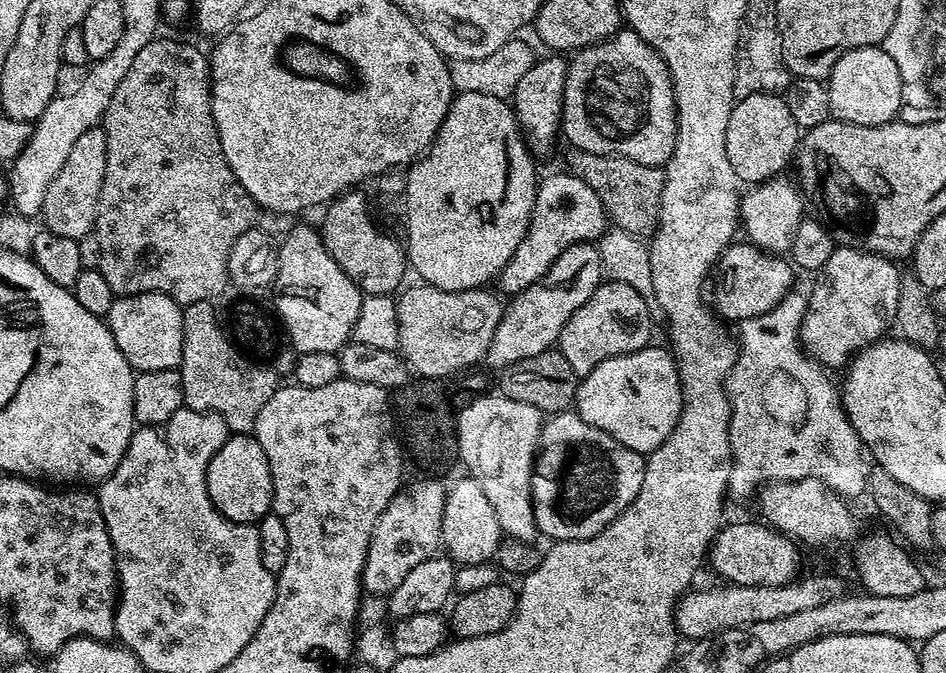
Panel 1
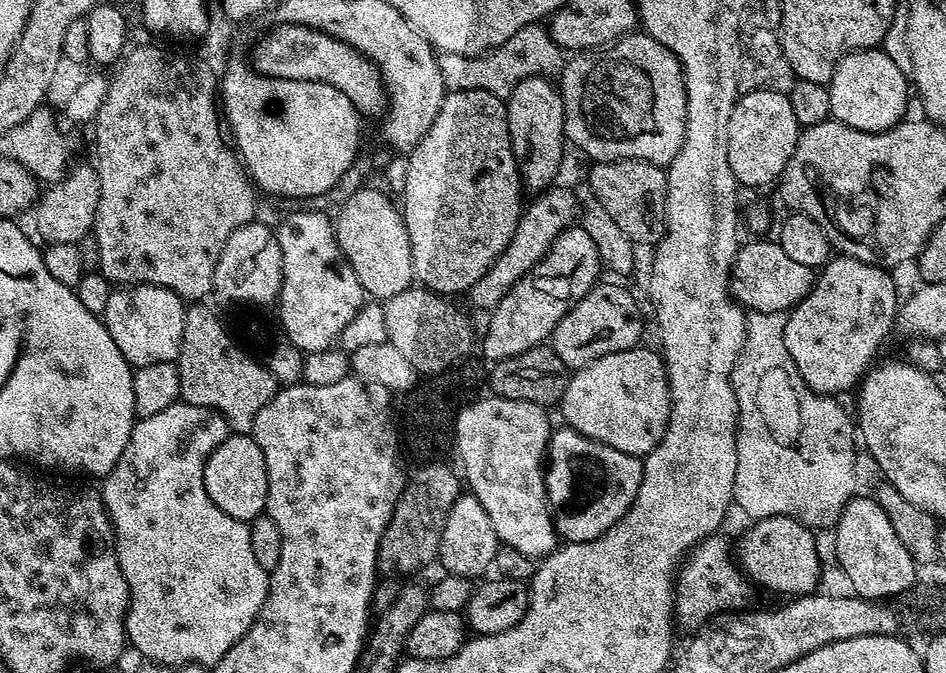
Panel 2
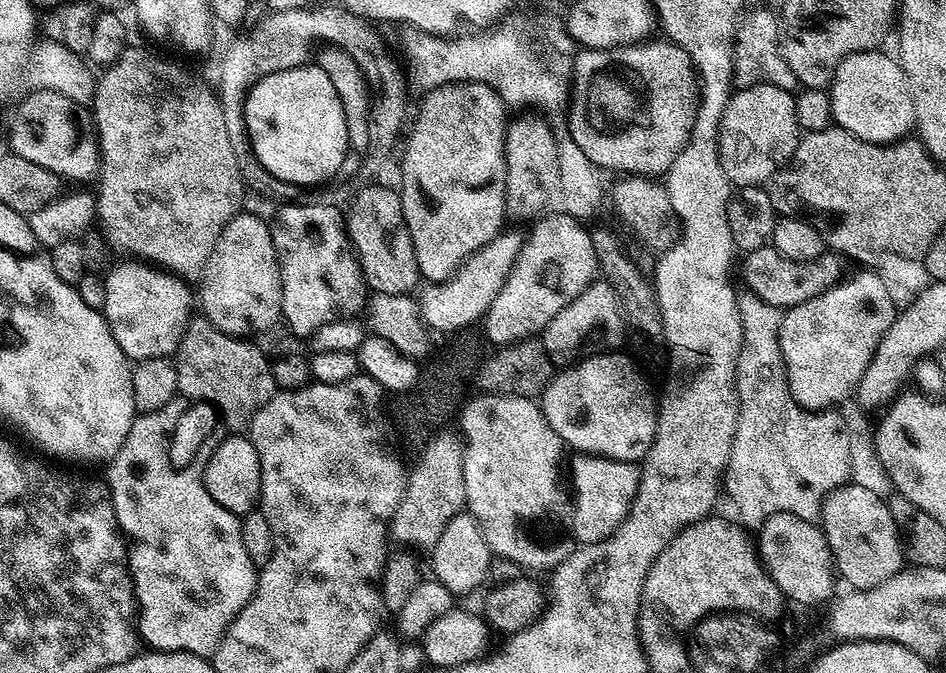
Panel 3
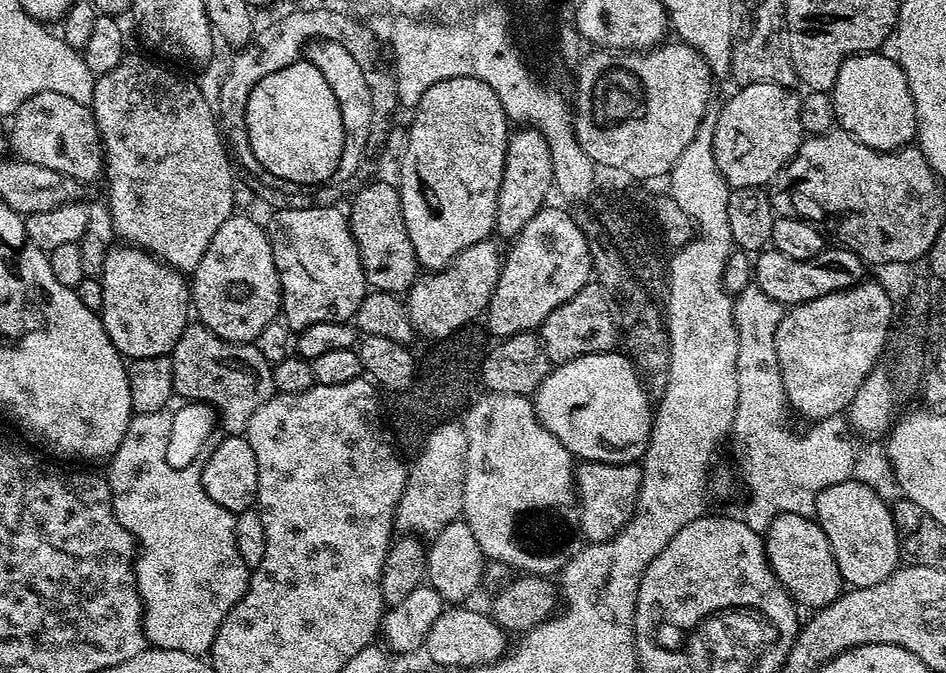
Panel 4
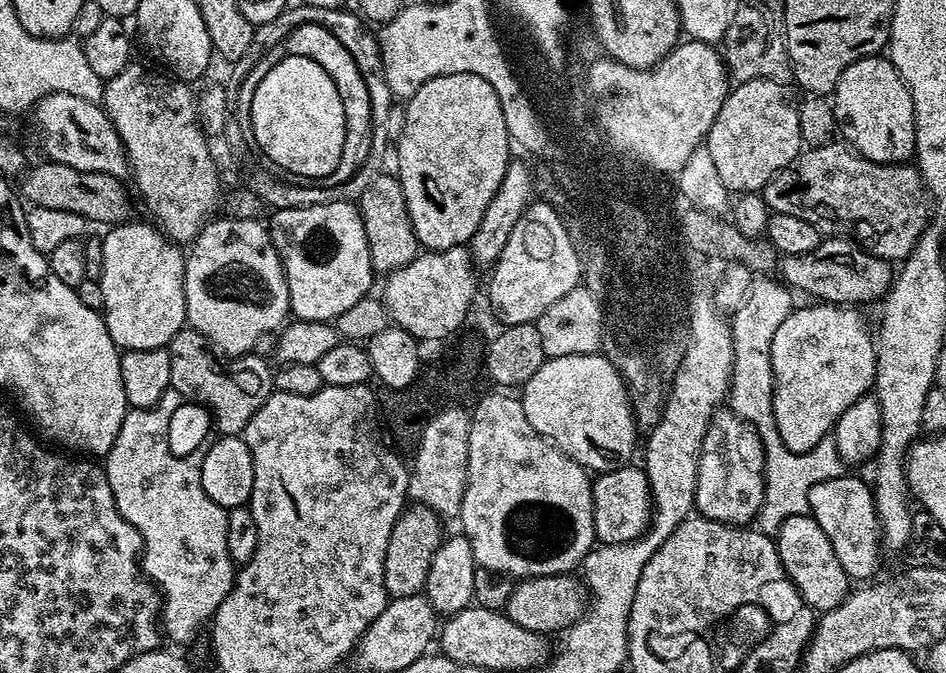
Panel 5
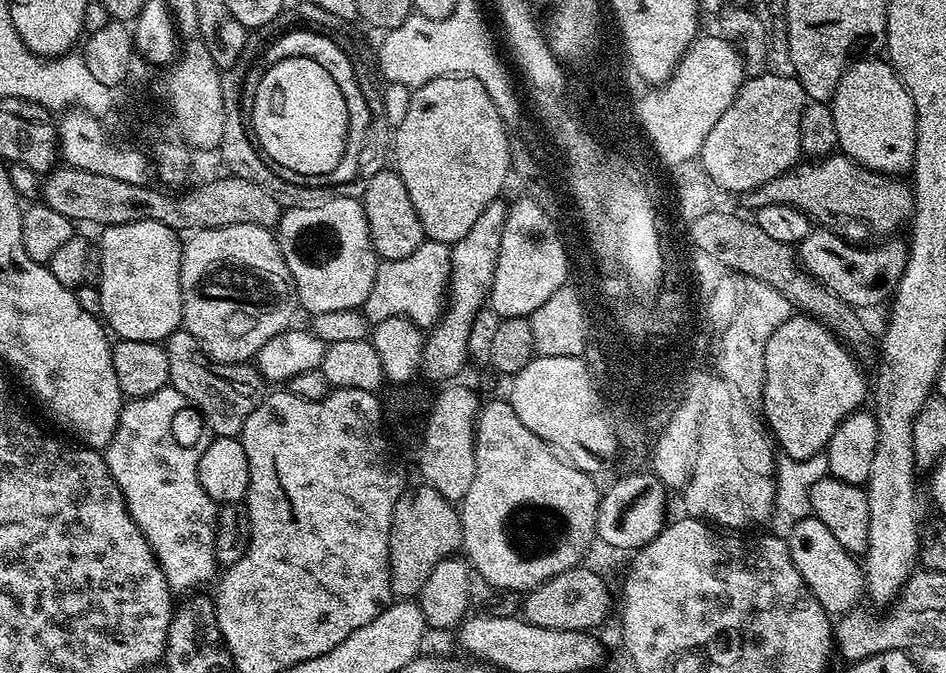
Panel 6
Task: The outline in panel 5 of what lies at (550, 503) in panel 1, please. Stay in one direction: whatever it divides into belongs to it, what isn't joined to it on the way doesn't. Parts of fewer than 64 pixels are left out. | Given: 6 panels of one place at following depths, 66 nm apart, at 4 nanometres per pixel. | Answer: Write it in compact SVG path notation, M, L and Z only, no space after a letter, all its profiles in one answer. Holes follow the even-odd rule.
M625 466L613 472L601 472L592 481L594 530L600 544L625 544L650 527L653 514L652 491L643 467Z

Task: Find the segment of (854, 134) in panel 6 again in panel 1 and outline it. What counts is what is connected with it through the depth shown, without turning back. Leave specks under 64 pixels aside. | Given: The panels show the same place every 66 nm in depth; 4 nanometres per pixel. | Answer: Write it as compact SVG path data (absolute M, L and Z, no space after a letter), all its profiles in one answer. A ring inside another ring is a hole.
M880 46L855 48L842 54L842 58L834 62L834 70L828 75L826 83L830 94L832 116L835 119L854 122L858 126L878 126L879 124L891 124L898 117L904 82L899 77L897 63Z

